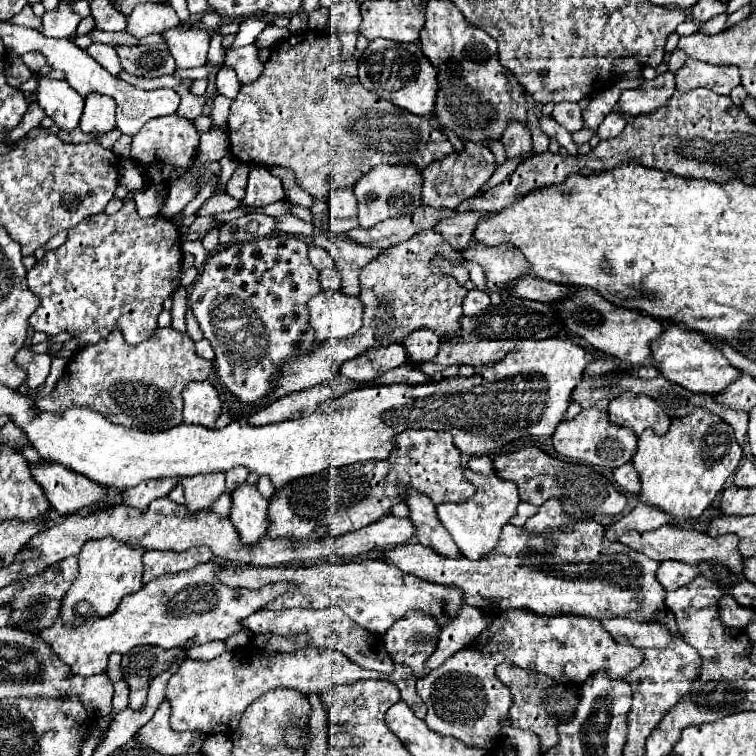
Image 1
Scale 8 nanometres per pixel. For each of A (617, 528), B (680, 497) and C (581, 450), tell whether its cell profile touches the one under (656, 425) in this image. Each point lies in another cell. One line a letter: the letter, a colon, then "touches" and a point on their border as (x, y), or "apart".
A: apart
B: touches (655, 432)
C: touches (620, 425)

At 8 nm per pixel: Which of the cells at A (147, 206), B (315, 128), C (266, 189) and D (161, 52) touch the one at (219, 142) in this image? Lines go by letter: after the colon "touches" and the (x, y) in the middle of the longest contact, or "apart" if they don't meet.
A: touches (197, 153)
B: touches (228, 139)
C: apart
D: apart

